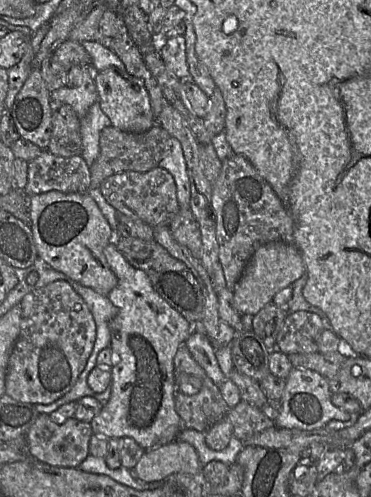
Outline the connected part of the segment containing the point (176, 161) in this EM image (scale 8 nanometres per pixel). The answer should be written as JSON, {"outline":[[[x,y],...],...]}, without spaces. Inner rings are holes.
{"outline":[[[171,137],[171,149],[161,160],[159,166],[167,170],[174,178],[176,194],[180,209],[190,208],[191,187],[186,160],[179,140]]]}

